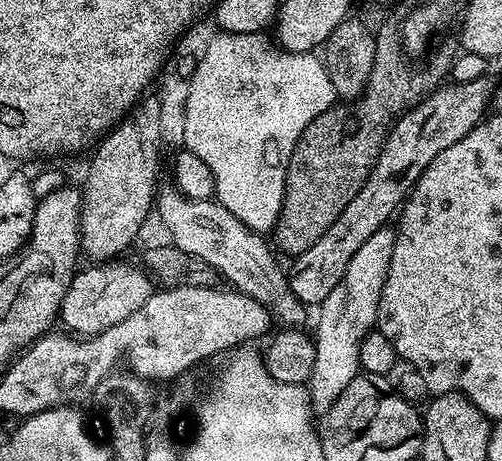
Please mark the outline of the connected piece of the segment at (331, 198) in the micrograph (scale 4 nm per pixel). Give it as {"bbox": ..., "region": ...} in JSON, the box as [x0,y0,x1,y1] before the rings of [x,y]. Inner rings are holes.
{"bbox":[271,18,455,257],"region":[[[396,18],[389,19],[381,28],[376,28],[375,34],[377,36],[375,65],[371,65],[371,77],[365,86],[364,95],[352,105],[341,105],[341,108],[338,106],[336,110],[330,109],[324,111],[319,117],[315,117],[315,121],[299,137],[295,149],[291,153],[291,161],[287,165],[287,177],[285,178],[285,200],[281,206],[280,215],[275,219],[277,228],[273,231],[273,237],[271,236],[276,250],[281,255],[283,253],[289,255],[288,257],[299,256],[307,249],[311,249],[311,245],[315,245],[315,241],[319,241],[319,237],[326,233],[331,223],[339,217],[339,213],[342,213],[347,201],[351,201],[351,197],[355,197],[355,193],[359,193],[359,189],[363,189],[363,185],[379,157],[381,146],[385,143],[385,137],[389,134],[395,120],[416,107],[425,96],[442,86],[453,70],[455,47],[453,51],[452,45],[449,43],[443,44],[438,51],[430,50],[427,58],[421,61],[426,61],[426,63],[412,67],[408,63],[410,60],[407,58],[407,52],[401,45],[401,29]]]}

